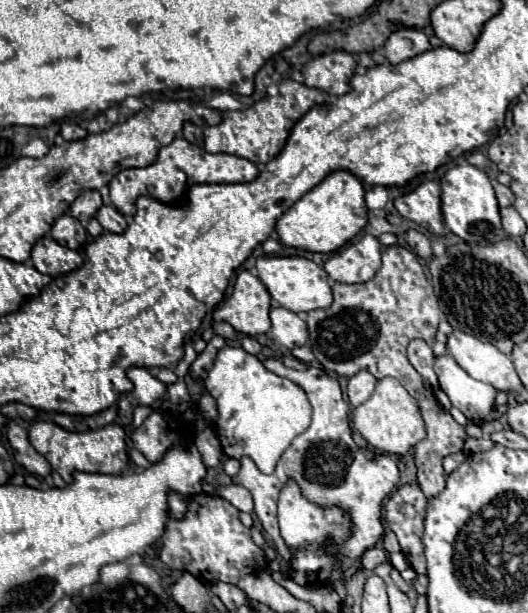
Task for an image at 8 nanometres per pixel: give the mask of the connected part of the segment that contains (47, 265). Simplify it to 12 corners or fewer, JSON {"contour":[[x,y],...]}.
{"contour":[[50,235],[32,247],[40,273],[58,277],[82,267],[78,251]]}

